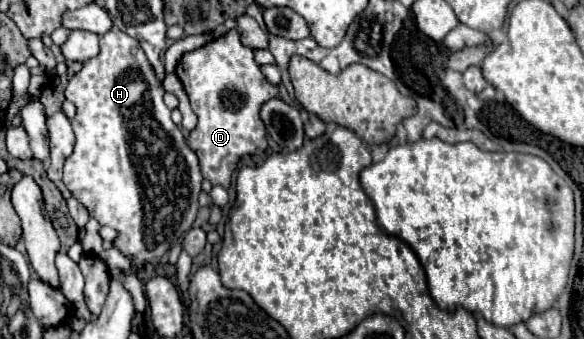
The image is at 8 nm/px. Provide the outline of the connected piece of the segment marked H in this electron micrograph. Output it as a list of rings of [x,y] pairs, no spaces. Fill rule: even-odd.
[[[111,29],[107,33],[101,35],[101,53],[93,59],[89,59],[83,69],[79,73],[75,73],[71,79],[69,79],[69,85],[67,85],[67,101],[71,101],[75,107],[77,107],[77,113],[71,121],[73,125],[73,131],[77,135],[77,143],[75,143],[75,149],[73,153],[67,157],[65,161],[65,167],[63,167],[63,183],[65,187],[71,191],[71,195],[89,211],[89,217],[97,219],[99,225],[109,225],[111,229],[117,231],[117,237],[113,241],[113,247],[121,251],[121,255],[129,257],[131,259],[131,267],[127,269],[127,273],[137,273],[139,269],[143,269],[145,263],[149,263],[151,259],[155,257],[161,257],[169,251],[171,245],[179,243],[183,239],[183,233],[191,229],[195,217],[197,217],[197,211],[199,211],[199,203],[197,203],[197,197],[201,193],[201,173],[199,173],[199,161],[197,161],[197,155],[187,147],[185,143],[185,137],[183,133],[179,131],[179,127],[171,121],[171,111],[169,107],[163,103],[163,85],[161,81],[157,81],[157,75],[151,75],[151,63],[147,61],[143,49],[139,47],[139,43],[135,39],[131,39],[129,35],[125,35],[123,31],[119,29]]]

